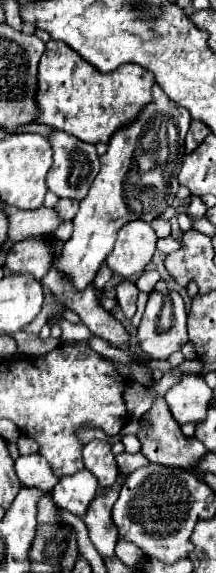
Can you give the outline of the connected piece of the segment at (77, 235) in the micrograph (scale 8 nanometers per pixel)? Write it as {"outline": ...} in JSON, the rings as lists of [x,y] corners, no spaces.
{"outline":[[[155,84],[153,86],[153,102],[151,106],[145,106],[145,112],[141,112],[141,118],[137,118],[137,122],[133,122],[133,126],[125,126],[125,130],[119,130],[111,142],[109,142],[109,150],[105,156],[101,156],[101,172],[97,174],[93,188],[89,190],[87,198],[79,202],[79,212],[73,218],[73,234],[71,238],[63,244],[61,250],[61,258],[57,262],[57,270],[61,274],[65,274],[67,278],[71,278],[75,290],[85,290],[97,276],[97,272],[101,270],[101,266],[105,264],[107,256],[113,250],[115,244],[115,236],[121,230],[123,224],[131,222],[131,220],[147,220],[151,222],[153,218],[157,218],[163,210],[155,210],[155,206],[147,206],[141,210],[135,210],[127,204],[127,198],[123,194],[123,184],[125,184],[125,176],[131,170],[133,164],[133,154],[135,148],[139,144],[139,140],[153,128],[165,126],[165,124],[177,124],[179,128],[179,144],[183,144],[185,132],[189,128],[191,116],[185,108],[177,106],[173,100],[169,100],[169,96]]]}

